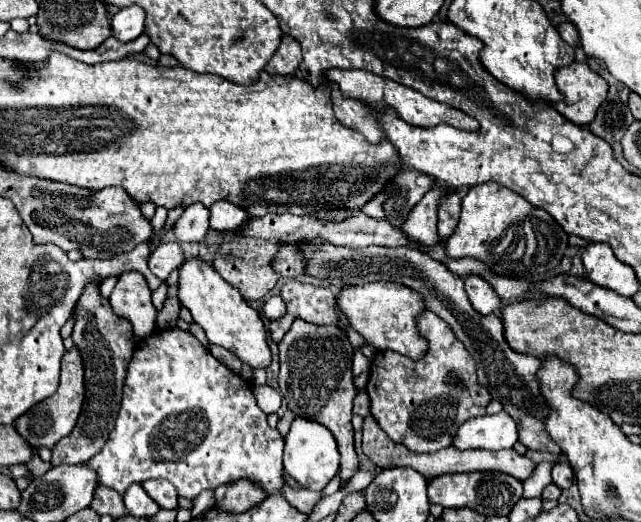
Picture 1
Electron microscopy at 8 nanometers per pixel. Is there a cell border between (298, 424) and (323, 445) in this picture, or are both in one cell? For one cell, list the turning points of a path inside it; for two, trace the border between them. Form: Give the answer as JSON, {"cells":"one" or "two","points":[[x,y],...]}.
{"cells":"one","points":[[311,437]]}

